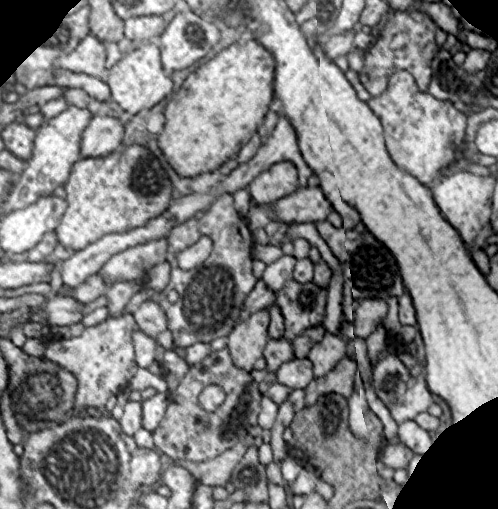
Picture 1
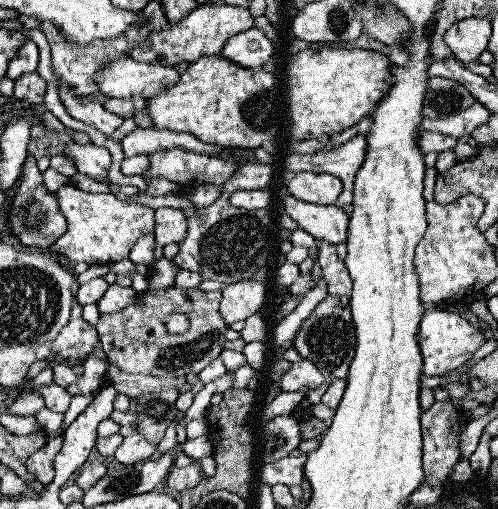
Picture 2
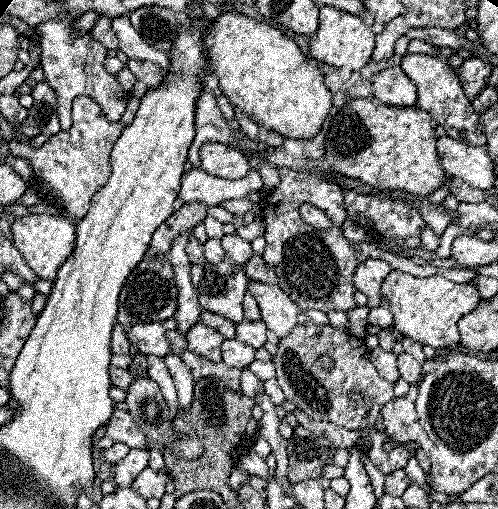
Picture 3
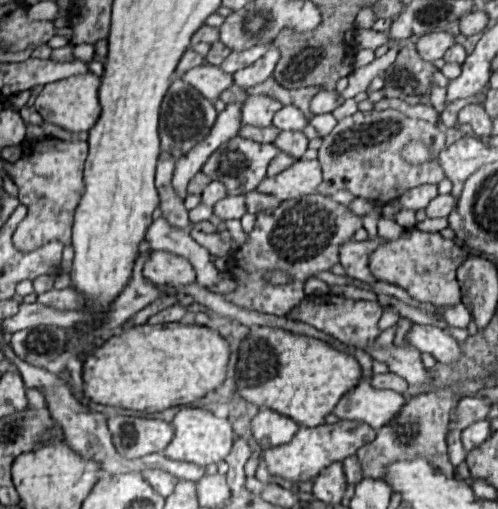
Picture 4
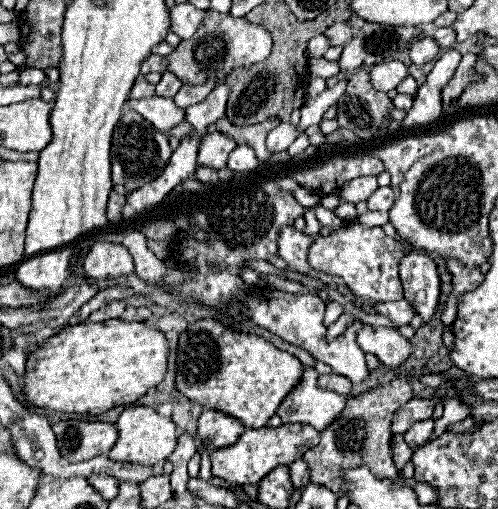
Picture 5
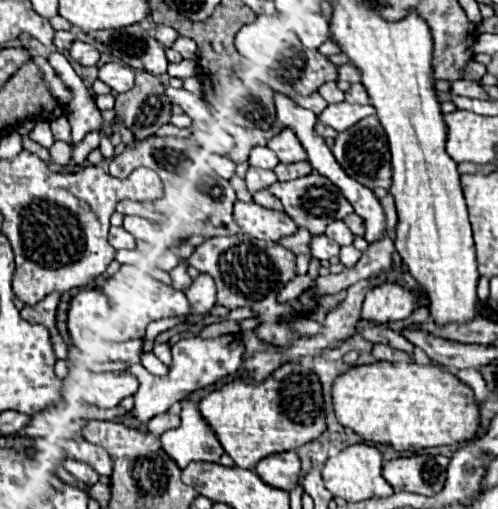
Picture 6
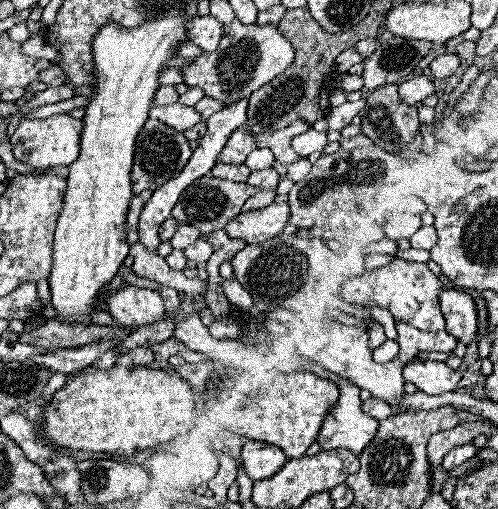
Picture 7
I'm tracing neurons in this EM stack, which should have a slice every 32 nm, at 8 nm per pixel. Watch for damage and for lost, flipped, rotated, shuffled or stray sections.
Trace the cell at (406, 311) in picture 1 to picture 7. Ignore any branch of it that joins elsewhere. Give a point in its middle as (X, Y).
(166, 95)

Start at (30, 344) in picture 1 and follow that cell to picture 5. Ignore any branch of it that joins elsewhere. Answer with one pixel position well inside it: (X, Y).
(402, 313)

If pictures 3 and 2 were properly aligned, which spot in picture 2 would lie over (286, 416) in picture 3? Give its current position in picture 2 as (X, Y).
(189, 389)

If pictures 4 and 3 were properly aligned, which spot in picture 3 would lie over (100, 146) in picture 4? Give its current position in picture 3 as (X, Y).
(94, 223)

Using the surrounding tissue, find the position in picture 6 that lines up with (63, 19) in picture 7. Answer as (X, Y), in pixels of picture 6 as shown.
(458, 14)

